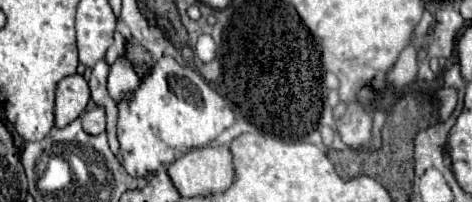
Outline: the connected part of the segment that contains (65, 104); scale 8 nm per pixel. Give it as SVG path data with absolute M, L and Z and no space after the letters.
M73 74L63 78L57 84L57 98L55 98L55 126L65 128L75 118L81 116L81 112L87 108L91 100L89 84L83 76Z

